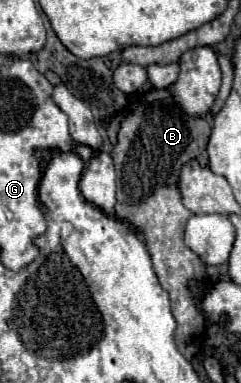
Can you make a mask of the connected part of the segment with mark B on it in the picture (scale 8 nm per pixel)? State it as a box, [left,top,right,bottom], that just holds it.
[111,87,211,359]

